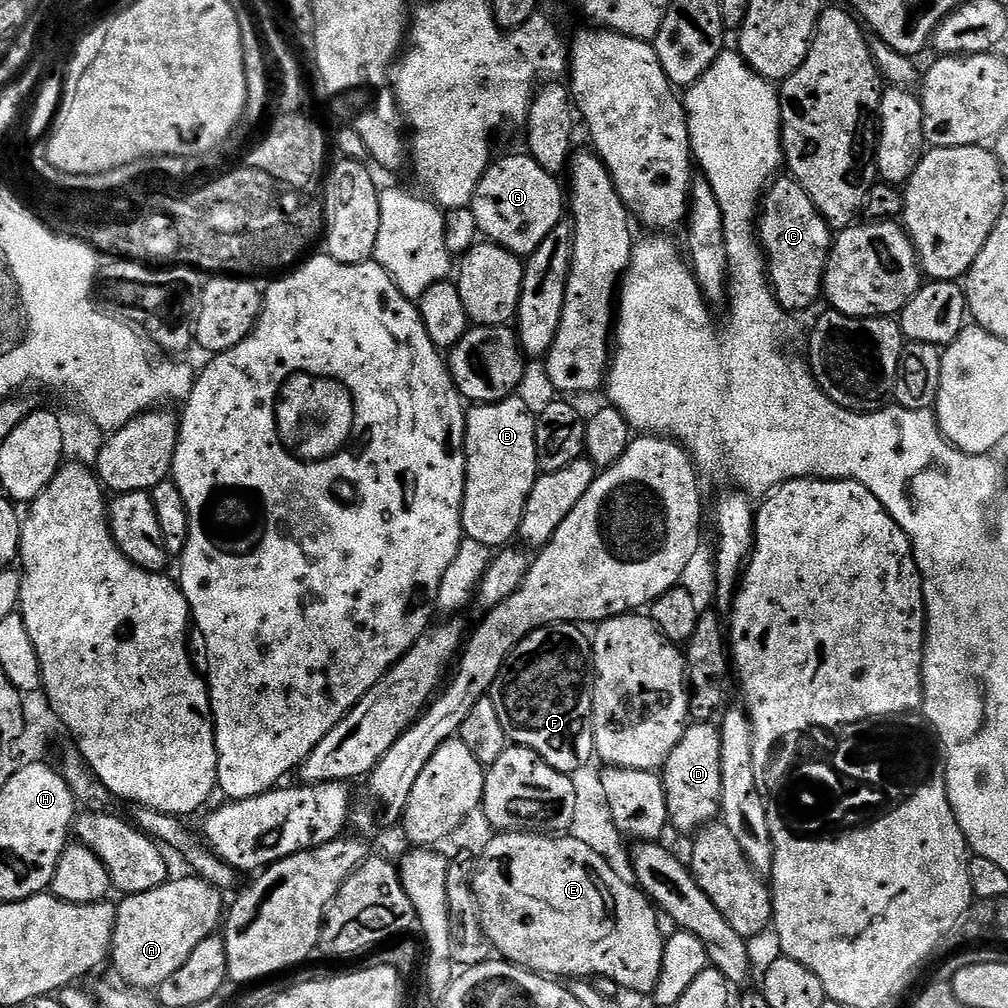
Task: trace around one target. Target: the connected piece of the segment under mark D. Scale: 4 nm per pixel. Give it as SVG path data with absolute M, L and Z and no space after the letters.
M693 723L684 731L682 742L674 746L670 758L664 763L662 779L668 803L671 827L680 832L695 834L720 816L722 798L722 742L715 723Z

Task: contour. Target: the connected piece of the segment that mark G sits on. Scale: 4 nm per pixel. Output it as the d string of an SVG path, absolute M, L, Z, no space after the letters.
M504 156L499 160L500 157L488 165L484 177L478 182L470 205L470 216L478 222L480 236L485 241L502 246L516 256L527 258L534 254L534 250L538 250L538 246L542 246L542 242L546 242L550 230L554 230L554 226L558 226L565 219L566 188L556 181L559 179L553 173L542 170L542 166L538 166L532 156Z

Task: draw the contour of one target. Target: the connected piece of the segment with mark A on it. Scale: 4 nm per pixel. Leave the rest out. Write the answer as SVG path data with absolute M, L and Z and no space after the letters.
M188 874L185 880L169 879L168 883L154 890L134 892L123 897L124 901L116 904L116 925L112 935L112 951L110 964L116 967L116 972L125 985L136 990L156 990L190 954L194 954L194 946L207 936L213 935L221 927L222 917L226 912L226 900L222 897L221 889L210 886L205 880Z

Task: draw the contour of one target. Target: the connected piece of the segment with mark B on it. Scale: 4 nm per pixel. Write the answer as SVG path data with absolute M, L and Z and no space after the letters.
M513 394L508 399L499 400L493 404L476 404L467 409L464 418L466 422L466 434L464 435L466 486L464 487L462 526L467 539L482 542L482 546L490 550L503 549L517 539L522 514L530 498L530 490L536 485L536 477L540 472L536 449L537 413L531 412L527 402L519 400L518 397L519 395Z

